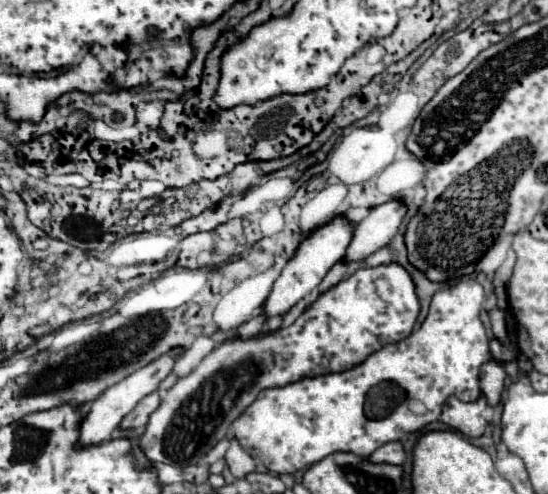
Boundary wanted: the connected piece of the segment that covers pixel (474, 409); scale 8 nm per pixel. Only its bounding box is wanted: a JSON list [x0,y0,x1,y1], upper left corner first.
[441,393,487,437]

